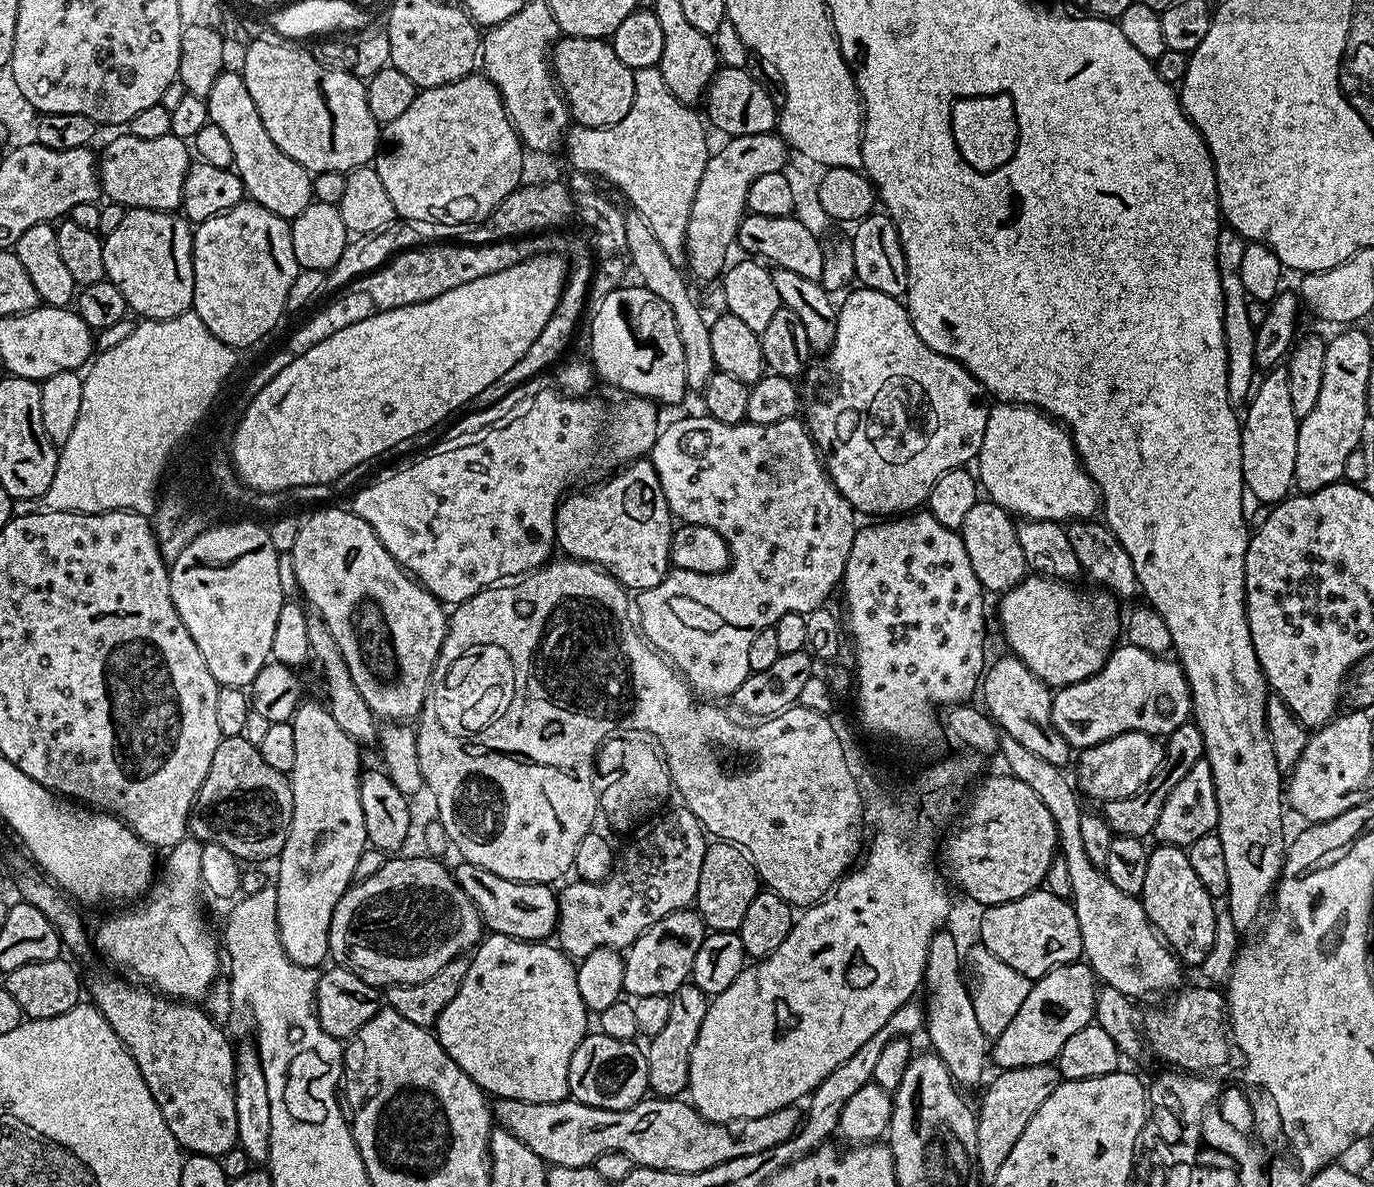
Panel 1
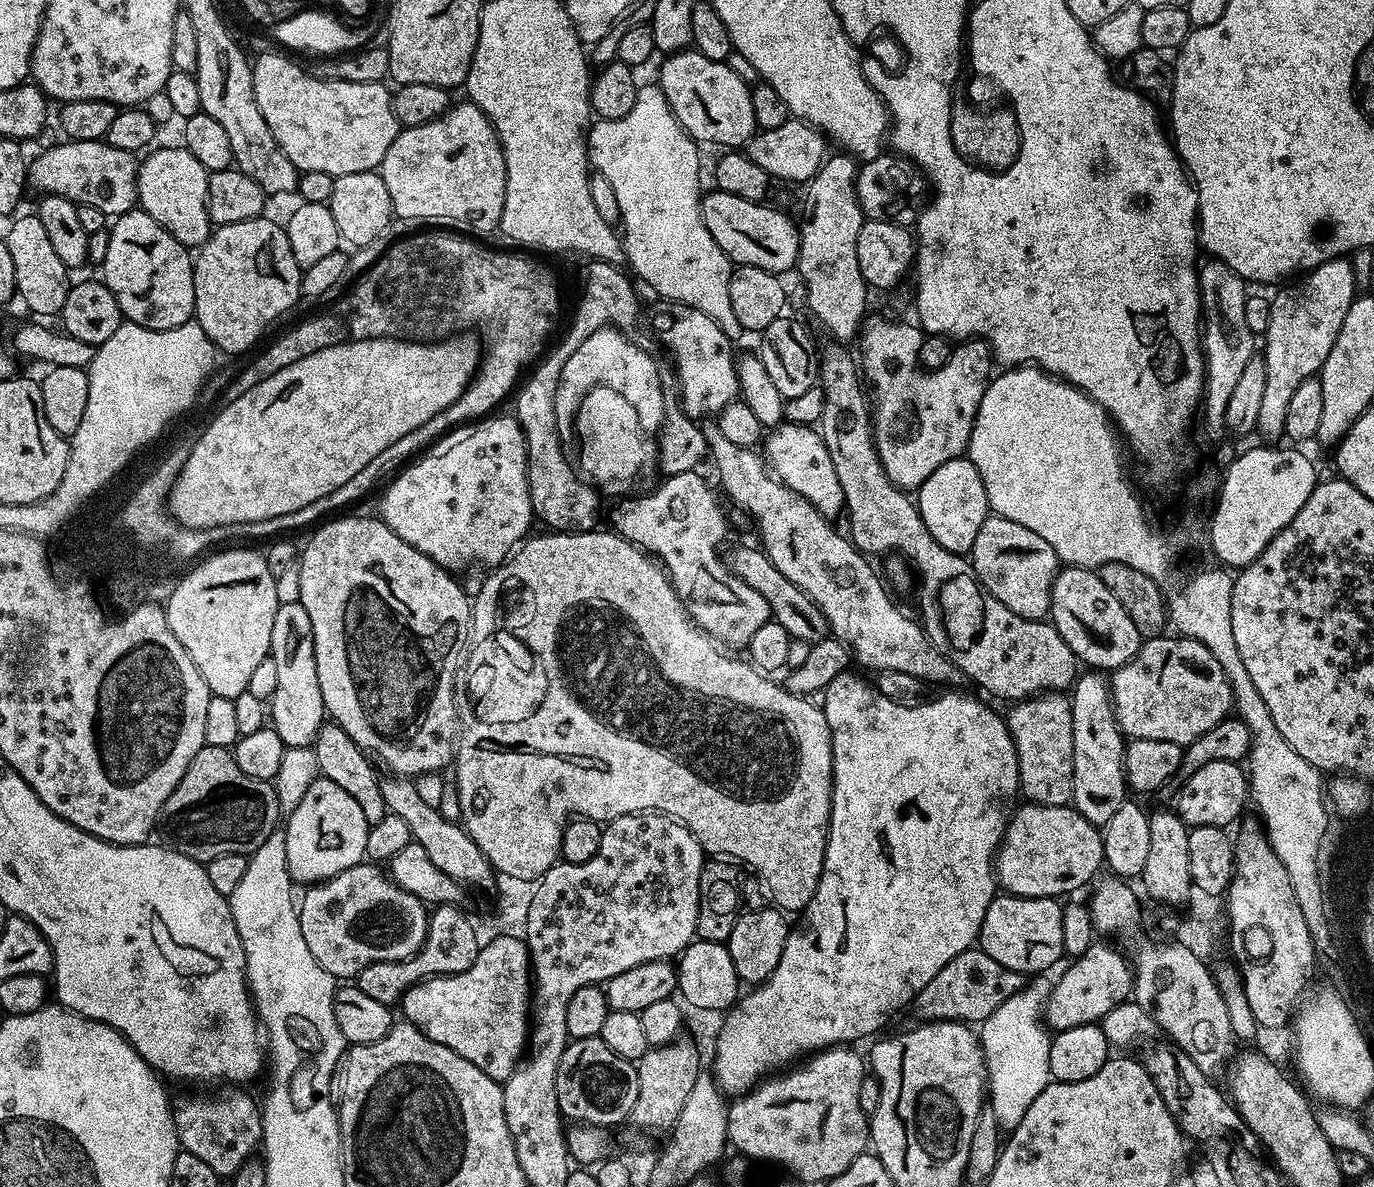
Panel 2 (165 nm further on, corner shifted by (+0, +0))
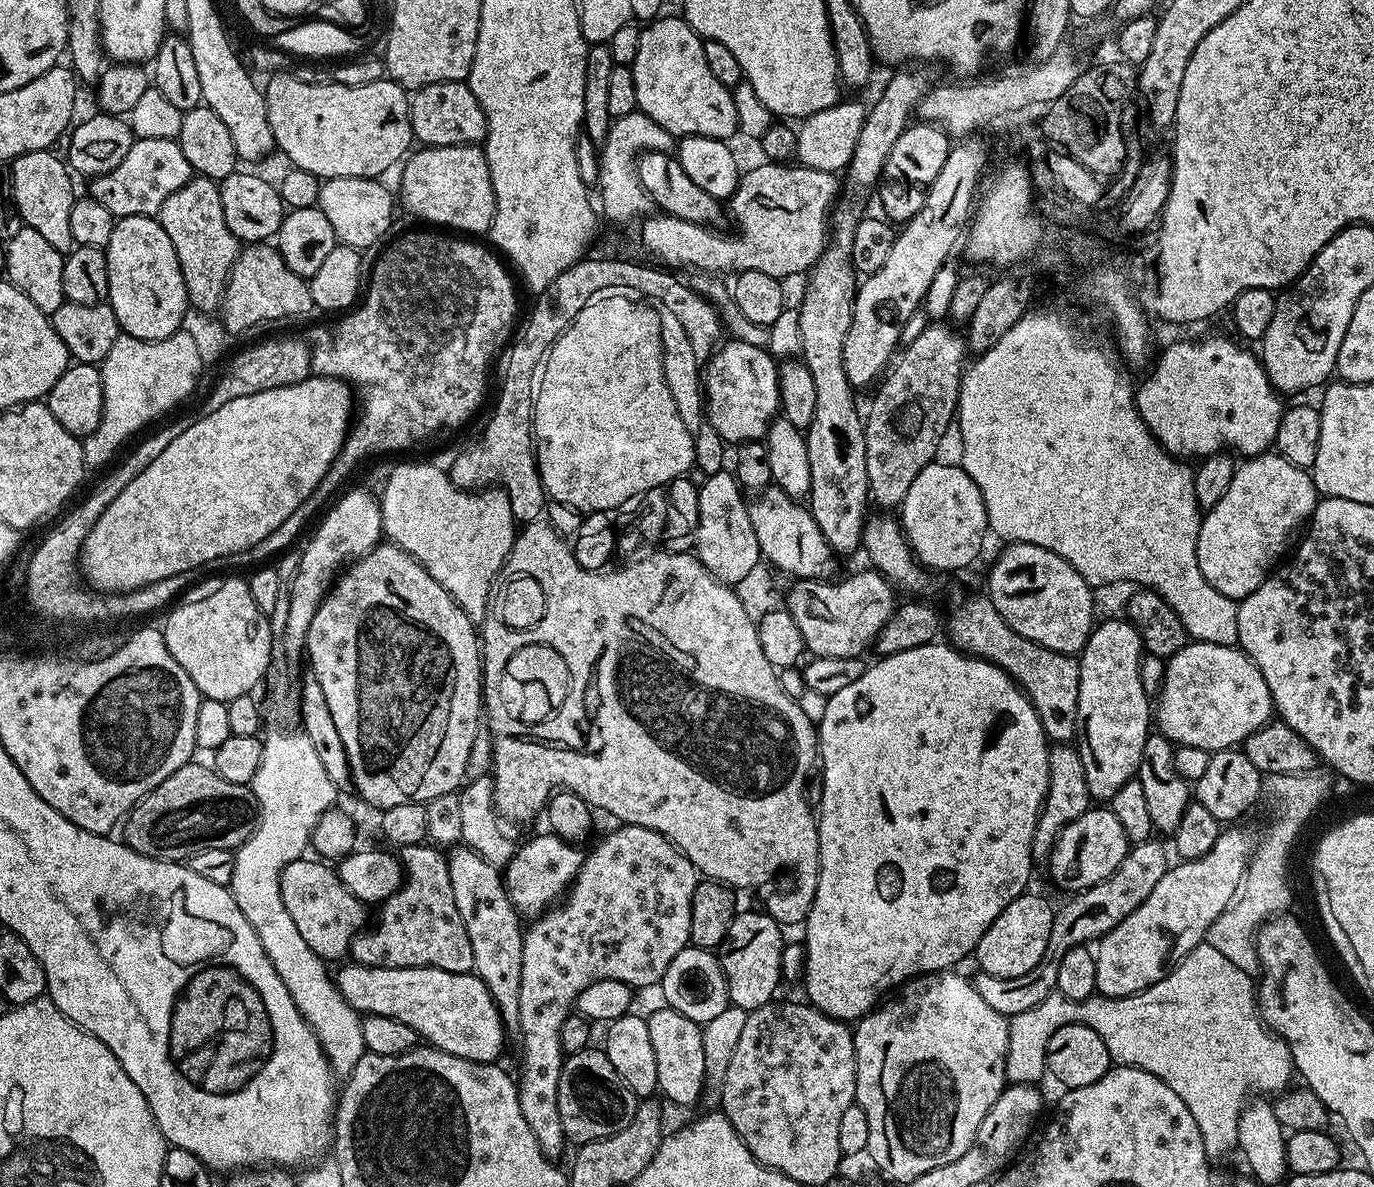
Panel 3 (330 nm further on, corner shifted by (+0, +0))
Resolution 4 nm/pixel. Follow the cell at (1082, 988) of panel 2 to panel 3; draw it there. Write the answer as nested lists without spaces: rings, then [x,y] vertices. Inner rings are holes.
[[[1228,826],[1221,831],[1218,842],[1214,842],[1214,850],[1210,850],[1210,854],[1206,854],[1197,860],[1186,860],[1173,863],[1171,867],[1169,867],[1168,872],[1162,874],[1162,882],[1158,882],[1158,886],[1154,886],[1150,898],[1146,898],[1146,902],[1142,902],[1142,906],[1138,906],[1138,910],[1131,912],[1125,920],[1118,922],[1118,926],[1114,926],[1114,930],[1110,930],[1106,935],[1100,937],[1094,948],[1094,955],[1096,958],[1096,991],[1099,995],[1113,998],[1117,996],[1135,996],[1136,993],[1146,990],[1150,986],[1154,986],[1154,982],[1163,980],[1176,965],[1182,962],[1182,958],[1186,958],[1186,954],[1190,950],[1194,950],[1199,944],[1205,943],[1209,926],[1215,922],[1218,918],[1218,914],[1222,914],[1222,910],[1226,910],[1226,906],[1234,898],[1238,886],[1244,881],[1244,873],[1248,871],[1248,861],[1252,859],[1254,840],[1251,840],[1242,829],[1236,827],[1240,826]]]

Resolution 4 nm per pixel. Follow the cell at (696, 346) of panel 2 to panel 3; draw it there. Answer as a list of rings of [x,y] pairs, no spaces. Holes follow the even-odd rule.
[[[735,338],[729,340],[729,344],[722,345],[721,348],[713,354],[712,361],[710,361],[708,364],[708,369],[705,367],[702,372],[702,392],[706,397],[706,420],[711,428],[716,430],[719,435],[721,435],[723,440],[726,441],[729,445],[739,446],[749,442],[760,442],[769,435],[770,429],[782,408],[780,399],[780,370],[777,361],[774,359],[772,353],[769,352],[767,348],[750,346],[750,342],[746,342],[745,340],[737,340]]]

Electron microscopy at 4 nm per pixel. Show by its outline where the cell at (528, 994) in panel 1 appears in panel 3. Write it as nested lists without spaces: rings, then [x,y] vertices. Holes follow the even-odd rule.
[[[348,962],[340,973],[335,973],[334,979],[342,998],[355,1012],[406,1022],[406,1026],[410,1026],[410,1030],[414,1030],[421,1041],[433,1048],[441,1048],[446,1054],[477,1060],[480,1064],[499,1061],[500,1051],[506,1043],[504,1024],[490,990],[472,972],[451,972],[437,968],[367,968],[365,964]]]

